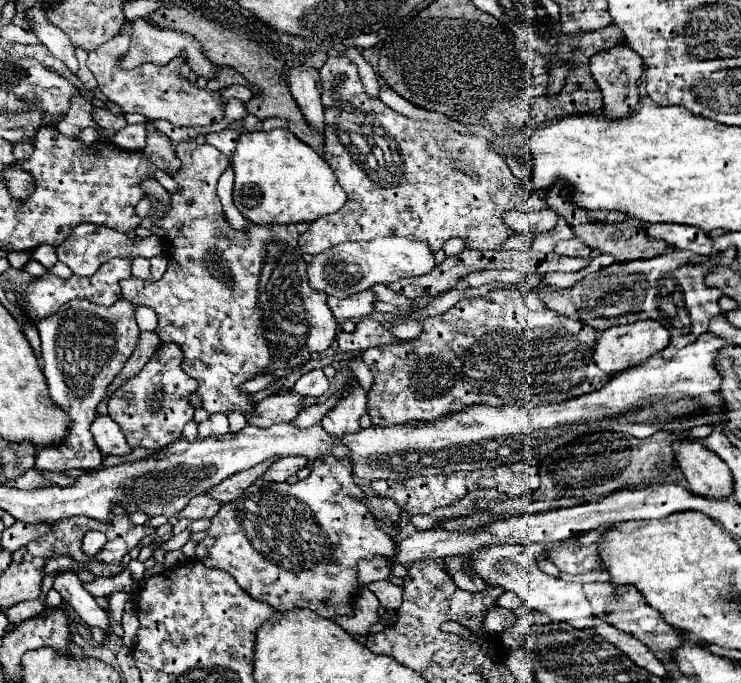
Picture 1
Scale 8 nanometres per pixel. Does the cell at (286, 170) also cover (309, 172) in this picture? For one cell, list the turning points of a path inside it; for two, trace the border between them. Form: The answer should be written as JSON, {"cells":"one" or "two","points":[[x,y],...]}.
{"cells":"one","points":[[311,170]]}

